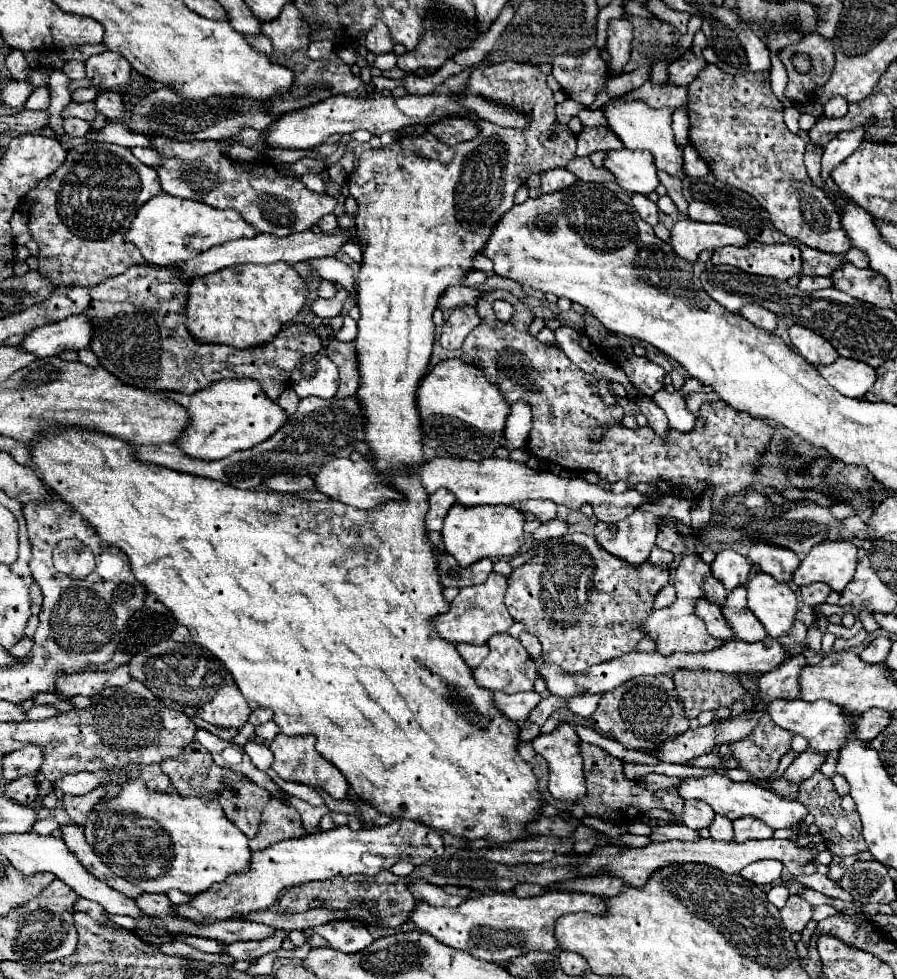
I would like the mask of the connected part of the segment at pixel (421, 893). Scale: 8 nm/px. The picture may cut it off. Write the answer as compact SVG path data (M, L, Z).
M415 882L411 886L413 886L415 900L425 900L425 902L431 902L433 906L461 906L467 900L463 896L449 896L443 892L441 886L435 886L429 882Z

